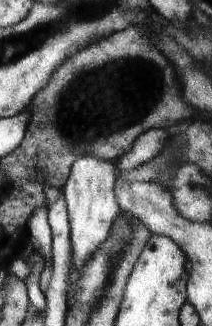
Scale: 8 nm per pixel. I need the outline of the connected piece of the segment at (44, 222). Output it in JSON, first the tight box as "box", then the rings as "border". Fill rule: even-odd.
{"box":[30,208,54,295],"border":[[[40,208],[36,210],[36,213],[30,218],[30,233],[32,239],[32,245],[37,248],[38,252],[41,252],[45,256],[45,268],[42,272],[41,286],[44,293],[48,295],[52,278],[54,277],[54,234],[53,227],[50,223],[50,209]]]}

